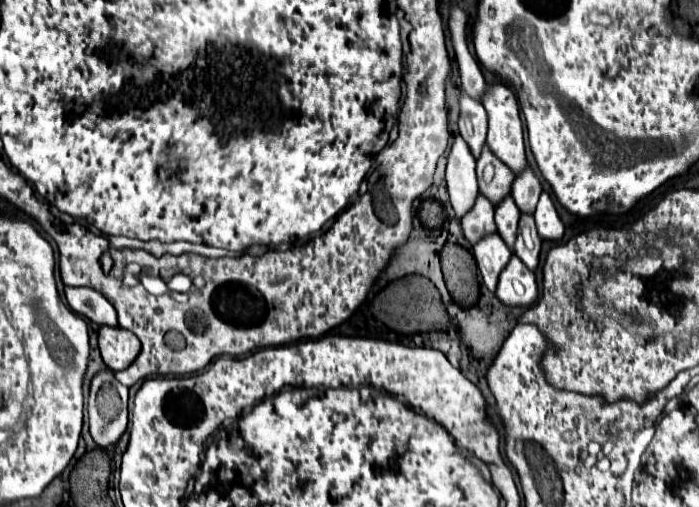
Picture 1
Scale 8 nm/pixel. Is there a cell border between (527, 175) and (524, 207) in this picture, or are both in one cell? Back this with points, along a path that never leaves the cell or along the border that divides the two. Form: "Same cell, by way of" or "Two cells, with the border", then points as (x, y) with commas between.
Same cell, by way of (526, 191)

